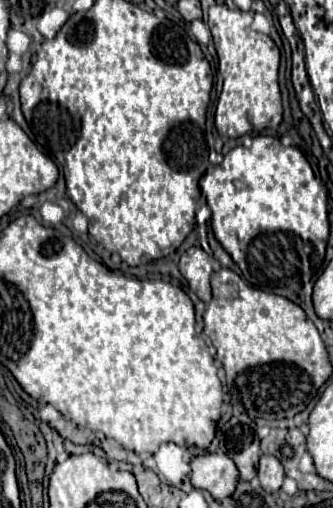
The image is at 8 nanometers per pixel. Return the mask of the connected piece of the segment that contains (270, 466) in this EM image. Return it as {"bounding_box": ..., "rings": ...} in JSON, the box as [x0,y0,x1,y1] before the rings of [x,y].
{"bounding_box":[258,456,284,492],"rings":[[[262,456],[258,464],[258,478],[266,492],[276,492],[284,482],[284,468],[276,456]]]}

